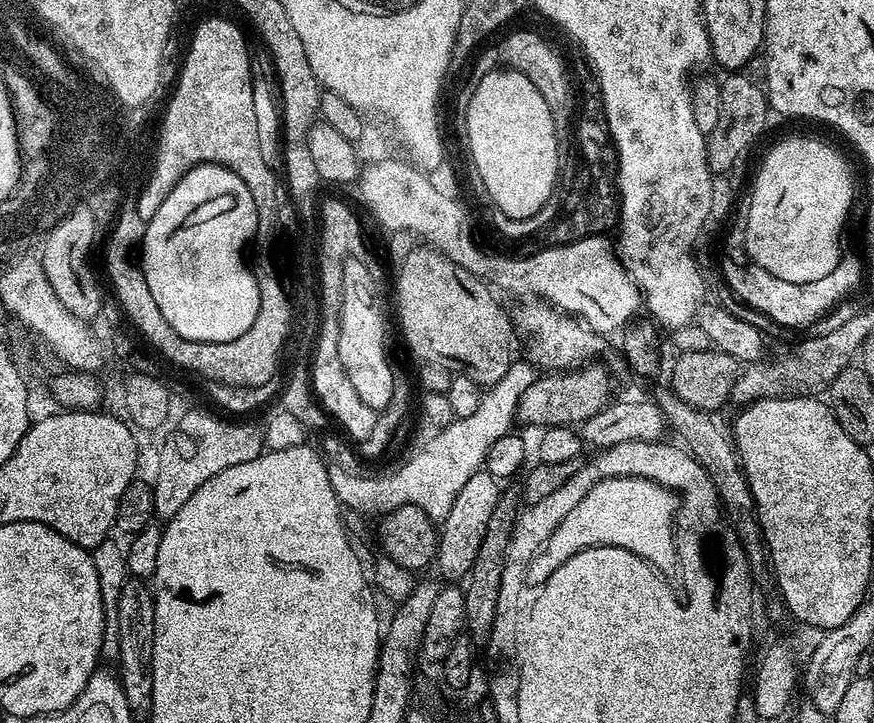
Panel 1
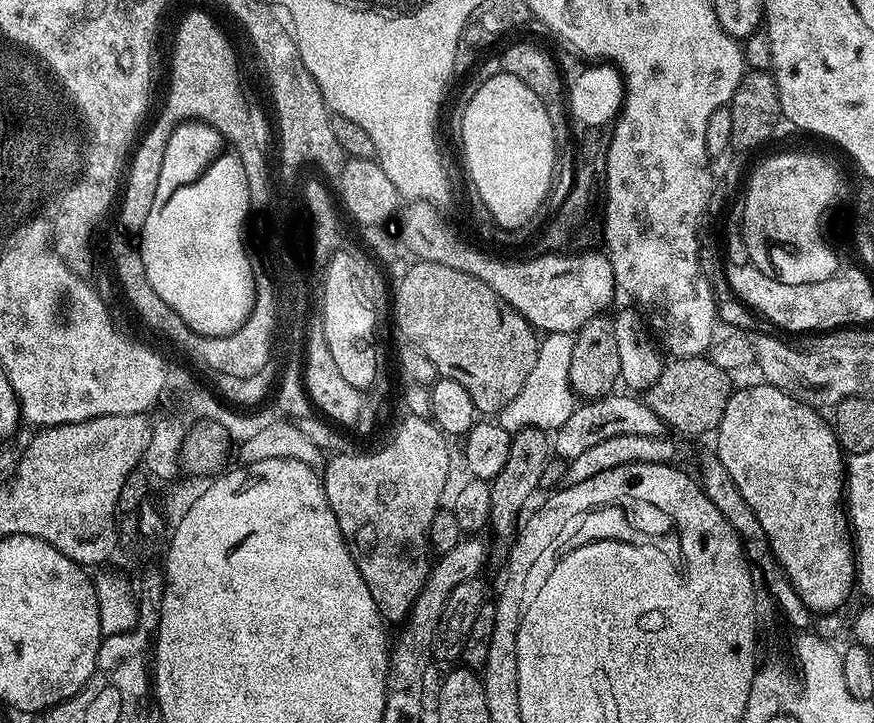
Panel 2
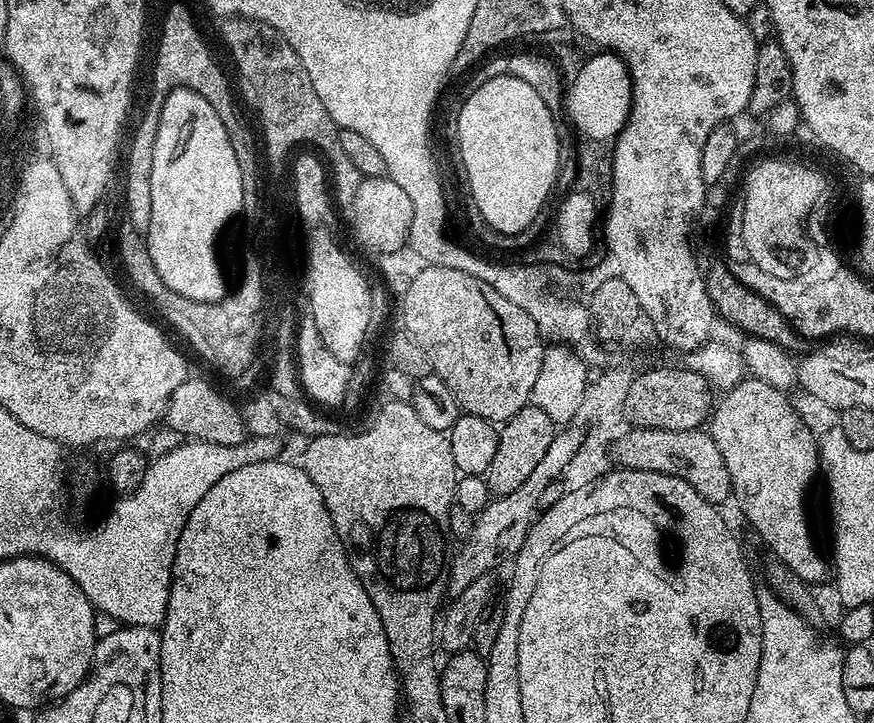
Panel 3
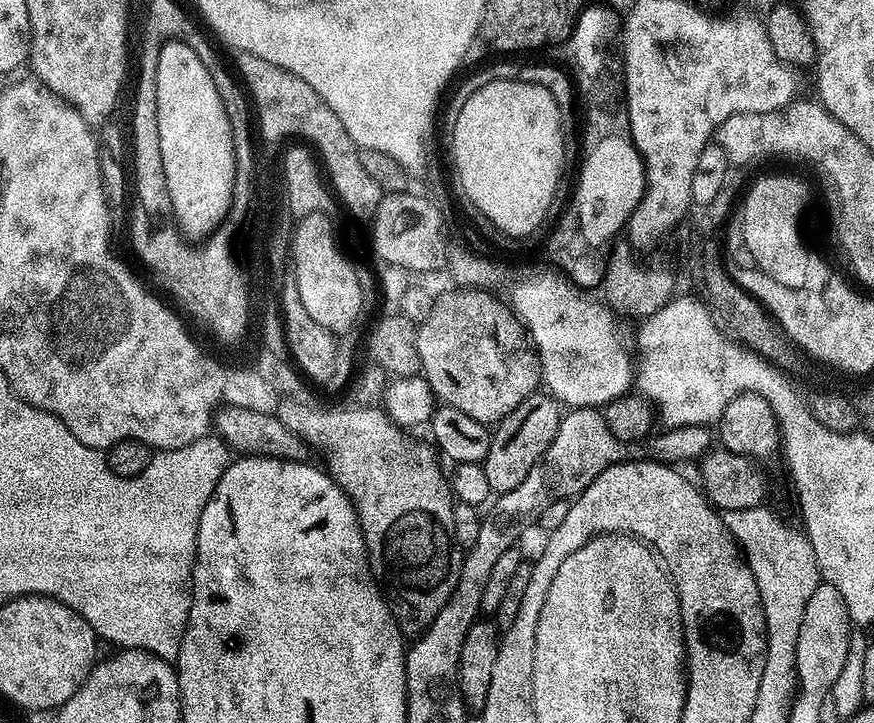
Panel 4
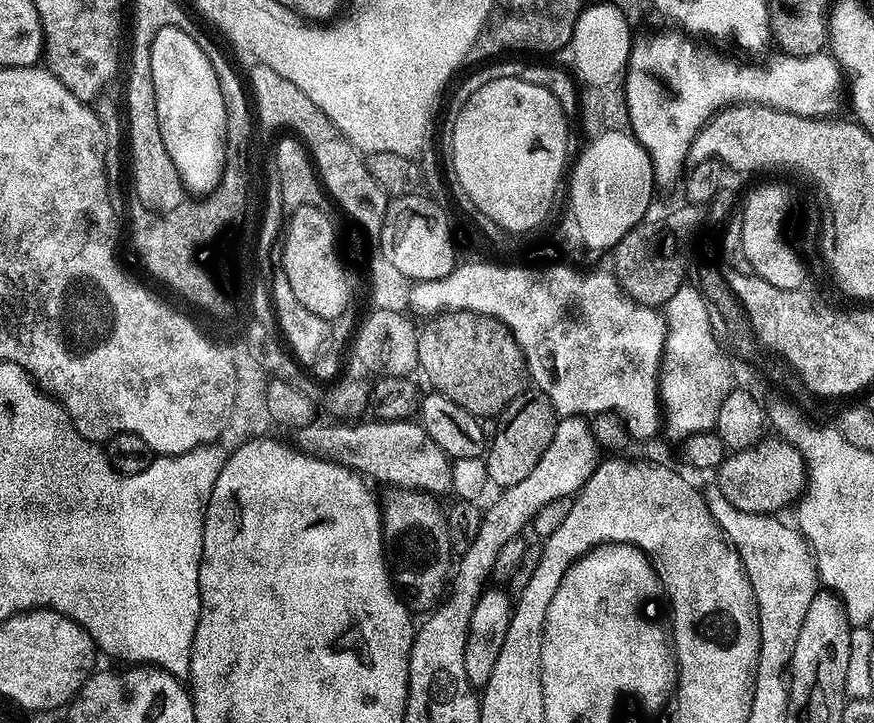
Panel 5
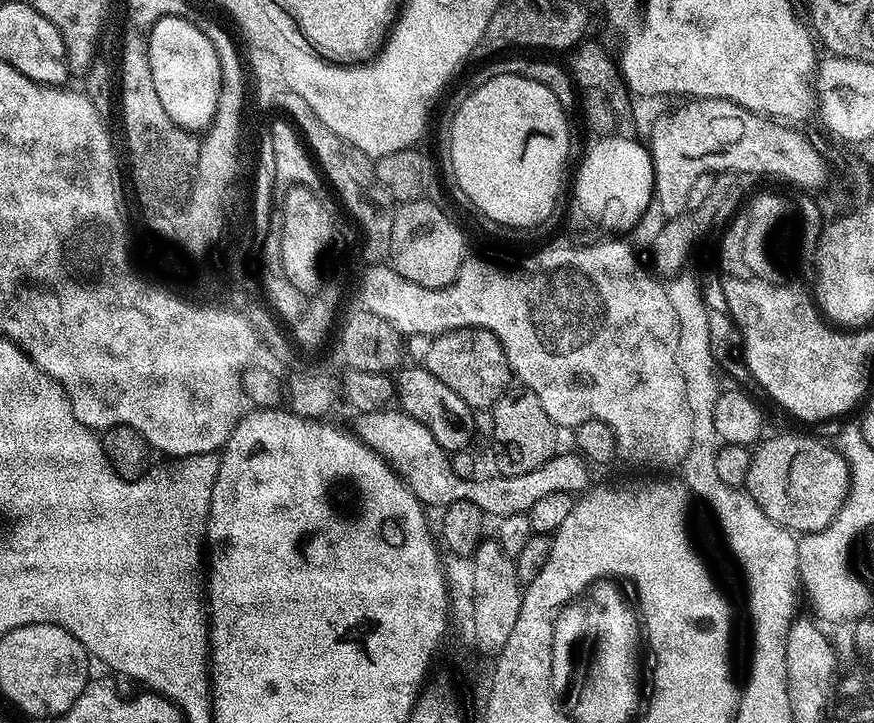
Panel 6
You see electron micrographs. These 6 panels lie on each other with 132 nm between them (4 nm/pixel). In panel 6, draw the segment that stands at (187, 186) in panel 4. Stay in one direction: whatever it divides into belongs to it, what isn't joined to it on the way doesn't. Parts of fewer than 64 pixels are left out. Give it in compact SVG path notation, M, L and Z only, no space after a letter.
M170 16L153 26L148 42L150 74L166 114L170 114L170 118L183 128L207 129L213 121L220 92L219 58L210 39L191 19Z

